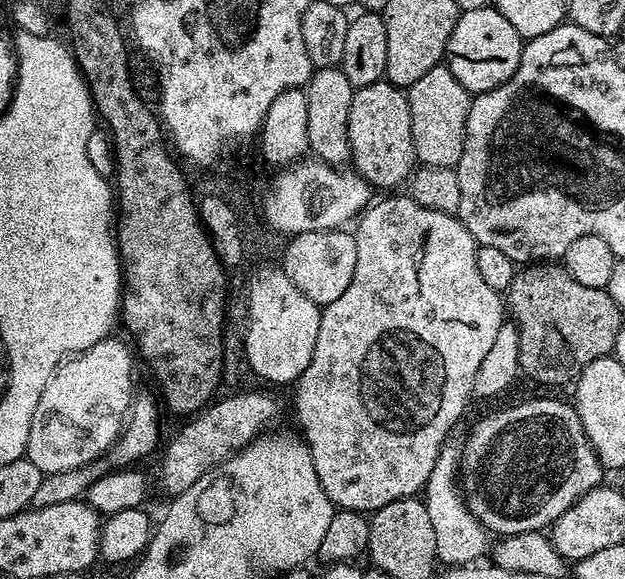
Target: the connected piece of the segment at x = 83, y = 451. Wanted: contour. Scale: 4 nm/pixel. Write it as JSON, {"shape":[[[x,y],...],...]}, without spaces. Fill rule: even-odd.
{"shape":[[[115,337],[102,339],[87,351],[67,358],[54,370],[40,401],[36,401],[36,413],[32,413],[32,429],[28,429],[28,445],[25,458],[42,471],[43,476],[64,473],[72,469],[97,463],[118,442],[132,411],[134,387],[134,359],[130,351]]]}

